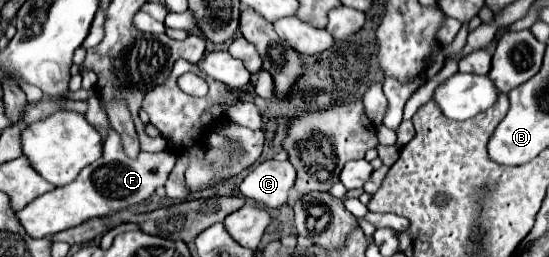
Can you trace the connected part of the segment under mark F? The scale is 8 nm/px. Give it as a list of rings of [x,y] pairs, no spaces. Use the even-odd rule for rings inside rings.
[[[97,96],[89,98],[89,110],[87,110],[87,120],[93,126],[103,126],[107,130],[107,140],[105,140],[105,150],[103,150],[103,158],[99,158],[97,162],[93,162],[91,166],[85,166],[85,170],[81,170],[81,174],[67,186],[55,188],[51,192],[45,192],[43,196],[35,198],[29,206],[25,206],[23,210],[17,212],[17,218],[21,220],[23,228],[27,230],[29,236],[33,238],[45,238],[45,236],[53,236],[61,230],[73,228],[83,224],[85,220],[91,218],[103,218],[103,216],[111,216],[119,210],[125,210],[133,204],[139,204],[147,198],[153,196],[153,192],[165,184],[169,172],[175,166],[175,158],[169,152],[139,152],[137,158],[129,158],[123,152],[121,146],[121,136],[113,130],[105,110],[101,108],[101,102]]]

